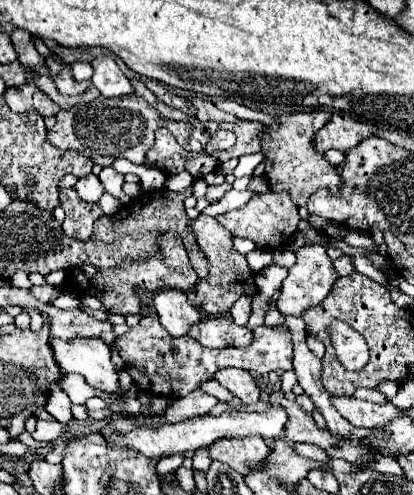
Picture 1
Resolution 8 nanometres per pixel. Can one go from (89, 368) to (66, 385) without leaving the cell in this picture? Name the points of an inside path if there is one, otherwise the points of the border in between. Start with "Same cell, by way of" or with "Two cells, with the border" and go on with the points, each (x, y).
Two cells, with the border (64, 374), (82, 375), (82, 378), (85, 378), (89, 385), (102, 391), (102, 394), (109, 395)

